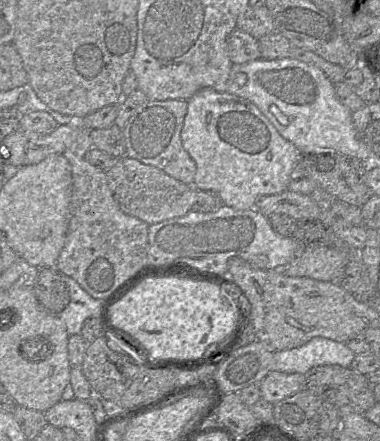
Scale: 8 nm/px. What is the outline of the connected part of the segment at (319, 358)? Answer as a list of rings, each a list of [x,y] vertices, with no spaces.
[[[314,337],[300,347],[275,351],[273,370],[306,374],[311,368],[325,364],[350,367],[355,355],[344,342]]]

